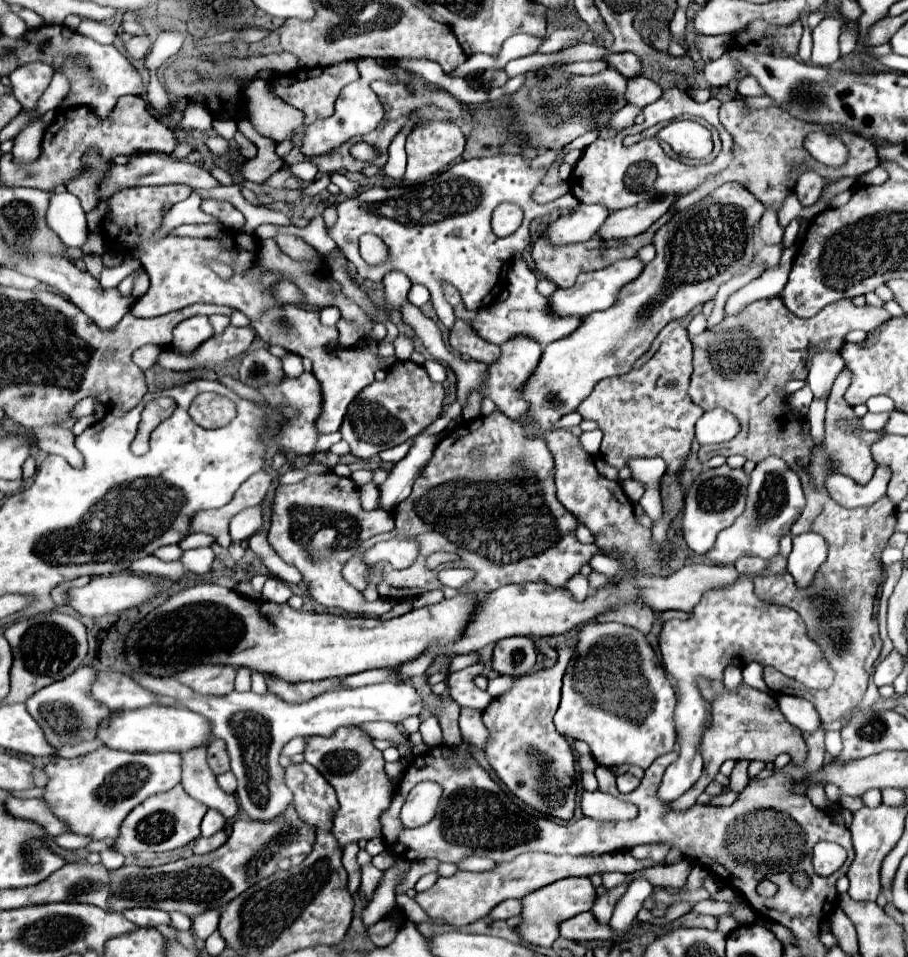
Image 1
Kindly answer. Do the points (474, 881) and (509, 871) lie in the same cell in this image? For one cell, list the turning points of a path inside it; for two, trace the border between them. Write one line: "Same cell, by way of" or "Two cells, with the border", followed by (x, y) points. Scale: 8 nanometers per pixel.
Same cell, by way of (491, 875)

